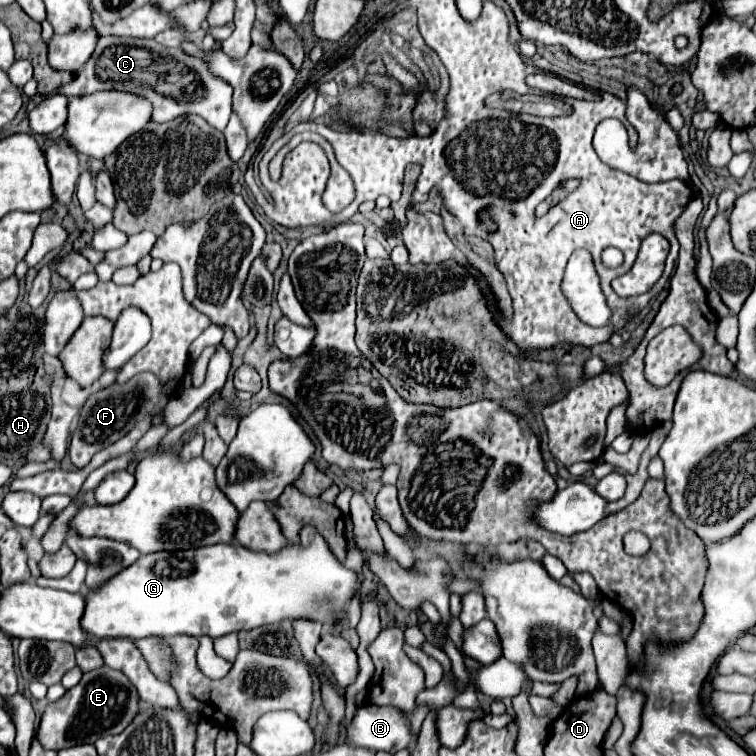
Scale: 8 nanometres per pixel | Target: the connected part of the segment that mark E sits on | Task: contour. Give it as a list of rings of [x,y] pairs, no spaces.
[[[104,665],[100,669],[84,673],[76,687],[72,687],[70,691],[66,691],[64,697],[46,707],[42,721],[38,725],[36,739],[38,743],[42,743],[42,747],[54,751],[94,743],[100,737],[122,733],[126,729],[126,723],[130,723],[136,717],[136,713],[138,713],[136,687],[126,679],[126,675]]]

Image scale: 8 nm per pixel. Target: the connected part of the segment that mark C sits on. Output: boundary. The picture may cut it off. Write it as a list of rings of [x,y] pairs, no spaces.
[[[102,35],[96,51],[86,61],[74,81],[64,85],[60,93],[66,97],[92,95],[94,91],[126,91],[142,95],[152,103],[152,121],[166,123],[184,113],[196,113],[218,131],[226,129],[230,119],[232,87],[208,73],[208,67],[180,49],[166,49],[154,39],[124,39],[116,35]]]

